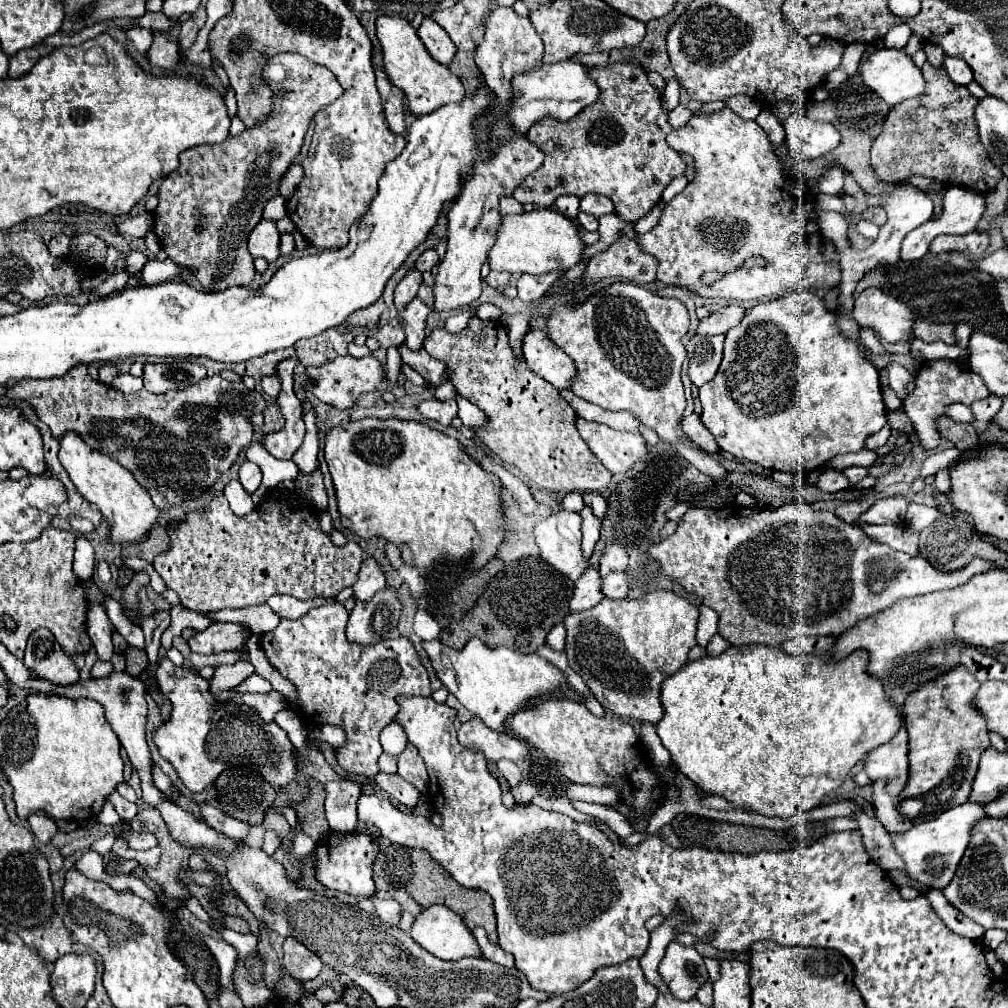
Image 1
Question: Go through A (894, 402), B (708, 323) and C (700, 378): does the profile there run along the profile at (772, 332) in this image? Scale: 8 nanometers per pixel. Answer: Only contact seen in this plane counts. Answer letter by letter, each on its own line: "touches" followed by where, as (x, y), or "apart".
A: touches (882, 399)
B: touches (739, 322)
C: touches (719, 364)

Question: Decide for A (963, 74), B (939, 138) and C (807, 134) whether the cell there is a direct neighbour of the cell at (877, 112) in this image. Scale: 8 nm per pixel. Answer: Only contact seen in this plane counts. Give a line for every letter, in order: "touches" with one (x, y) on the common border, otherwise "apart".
A: apart
B: touches (870, 153)
C: touches (833, 125)

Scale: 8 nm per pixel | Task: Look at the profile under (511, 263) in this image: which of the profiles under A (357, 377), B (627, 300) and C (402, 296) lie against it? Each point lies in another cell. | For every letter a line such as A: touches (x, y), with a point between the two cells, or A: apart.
A: apart
B: apart
C: apart

